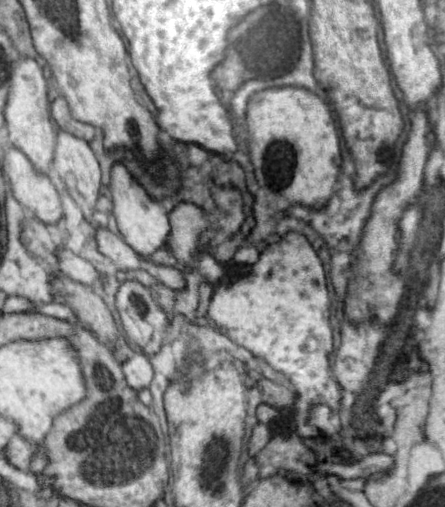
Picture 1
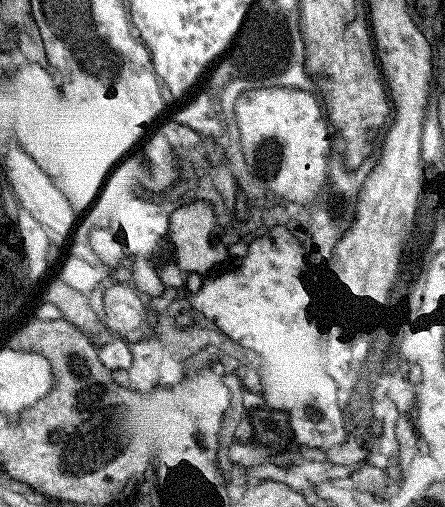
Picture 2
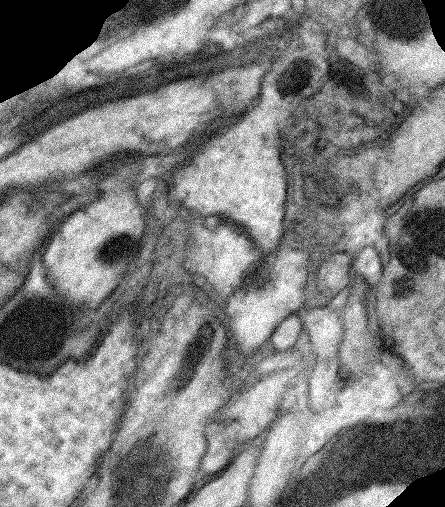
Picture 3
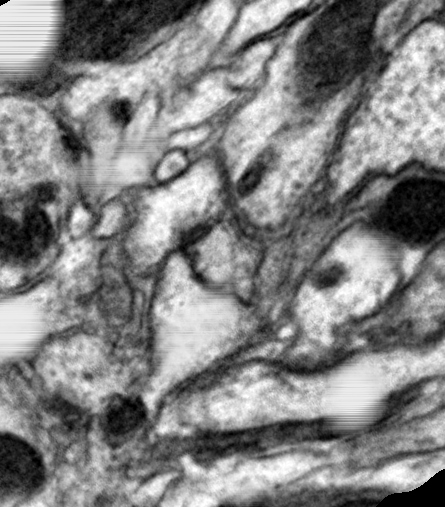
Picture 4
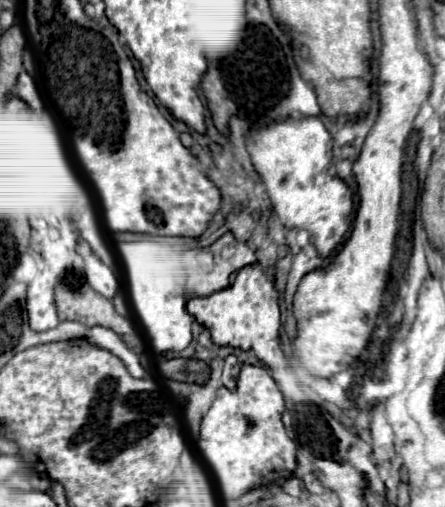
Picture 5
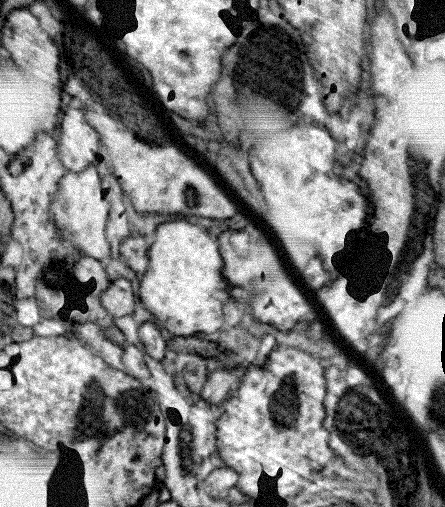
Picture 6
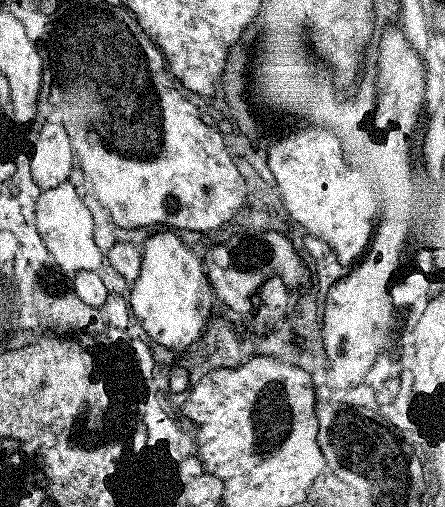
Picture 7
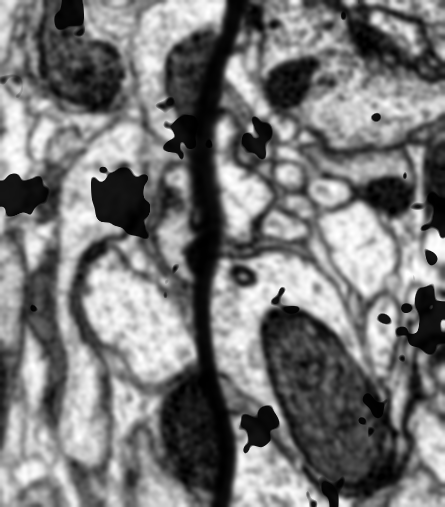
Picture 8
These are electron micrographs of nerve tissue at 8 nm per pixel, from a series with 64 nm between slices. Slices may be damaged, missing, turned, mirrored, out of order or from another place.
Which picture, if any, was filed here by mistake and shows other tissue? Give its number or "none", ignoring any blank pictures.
none

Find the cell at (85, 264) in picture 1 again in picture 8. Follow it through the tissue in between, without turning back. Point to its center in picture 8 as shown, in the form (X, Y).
(286, 172)

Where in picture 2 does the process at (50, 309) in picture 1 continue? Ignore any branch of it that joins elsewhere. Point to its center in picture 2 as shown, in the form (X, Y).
(48, 312)

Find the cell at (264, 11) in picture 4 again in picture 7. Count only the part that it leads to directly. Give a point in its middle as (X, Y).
(5, 36)

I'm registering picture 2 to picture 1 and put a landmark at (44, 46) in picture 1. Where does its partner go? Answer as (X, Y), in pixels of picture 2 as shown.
(54, 63)

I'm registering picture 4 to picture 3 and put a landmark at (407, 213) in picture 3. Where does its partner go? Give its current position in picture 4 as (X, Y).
(34, 265)

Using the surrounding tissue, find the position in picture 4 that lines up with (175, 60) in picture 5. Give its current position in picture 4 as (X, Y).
(383, 145)

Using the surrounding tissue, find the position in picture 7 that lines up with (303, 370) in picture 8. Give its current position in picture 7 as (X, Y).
(136, 116)

